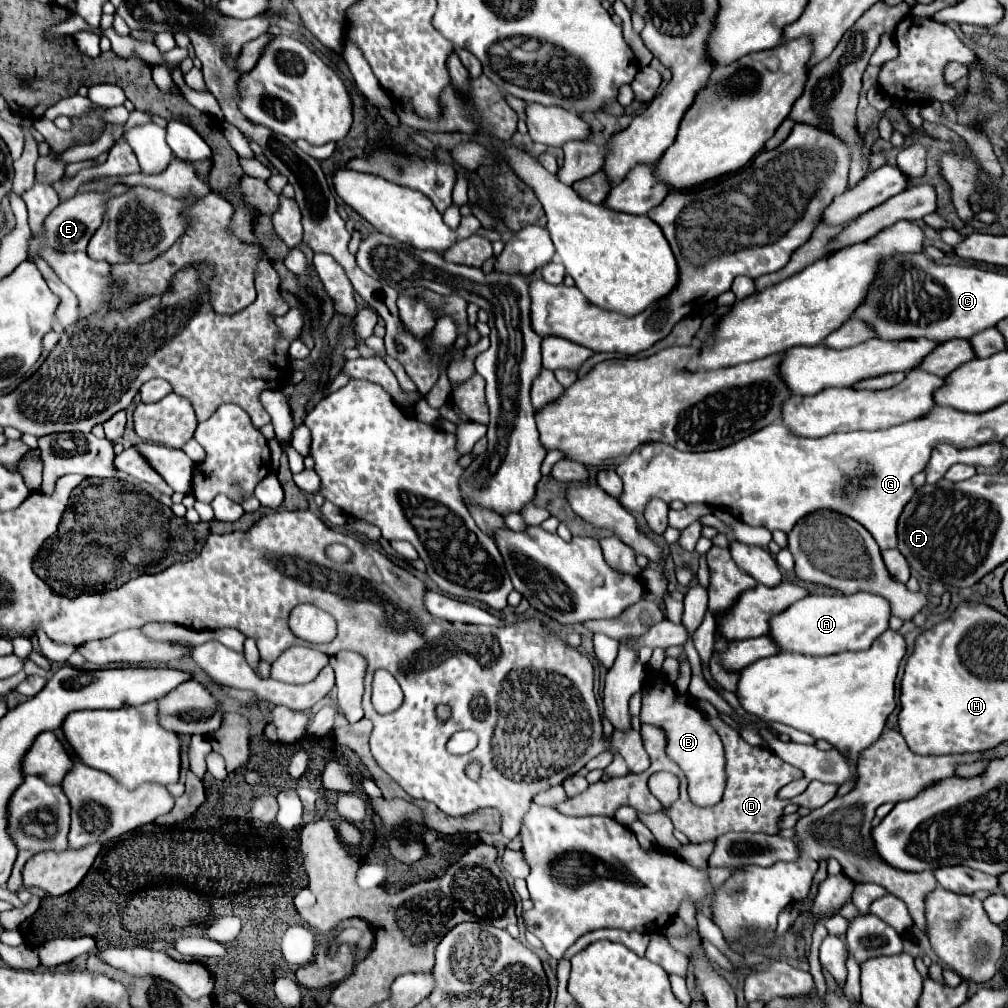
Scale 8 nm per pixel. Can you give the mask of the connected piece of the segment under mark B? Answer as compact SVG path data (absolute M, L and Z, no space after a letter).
M654 674L648 680L648 686L642 688L642 708L640 722L652 724L664 730L666 734L666 756L674 760L688 778L688 794L691 801L700 806L714 806L724 792L726 786L726 760L720 736L708 724L708 718L700 708L692 706L692 702L680 702L678 692L670 682L662 678L662 674Z

